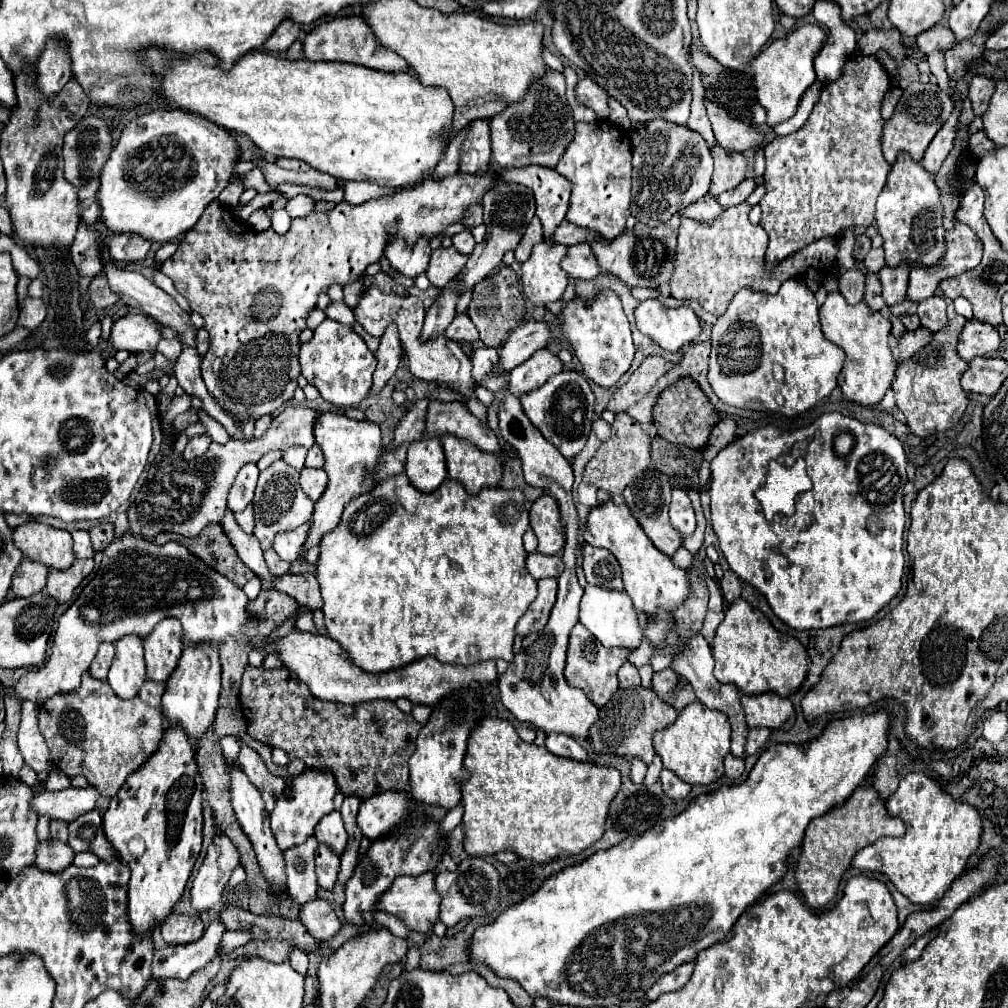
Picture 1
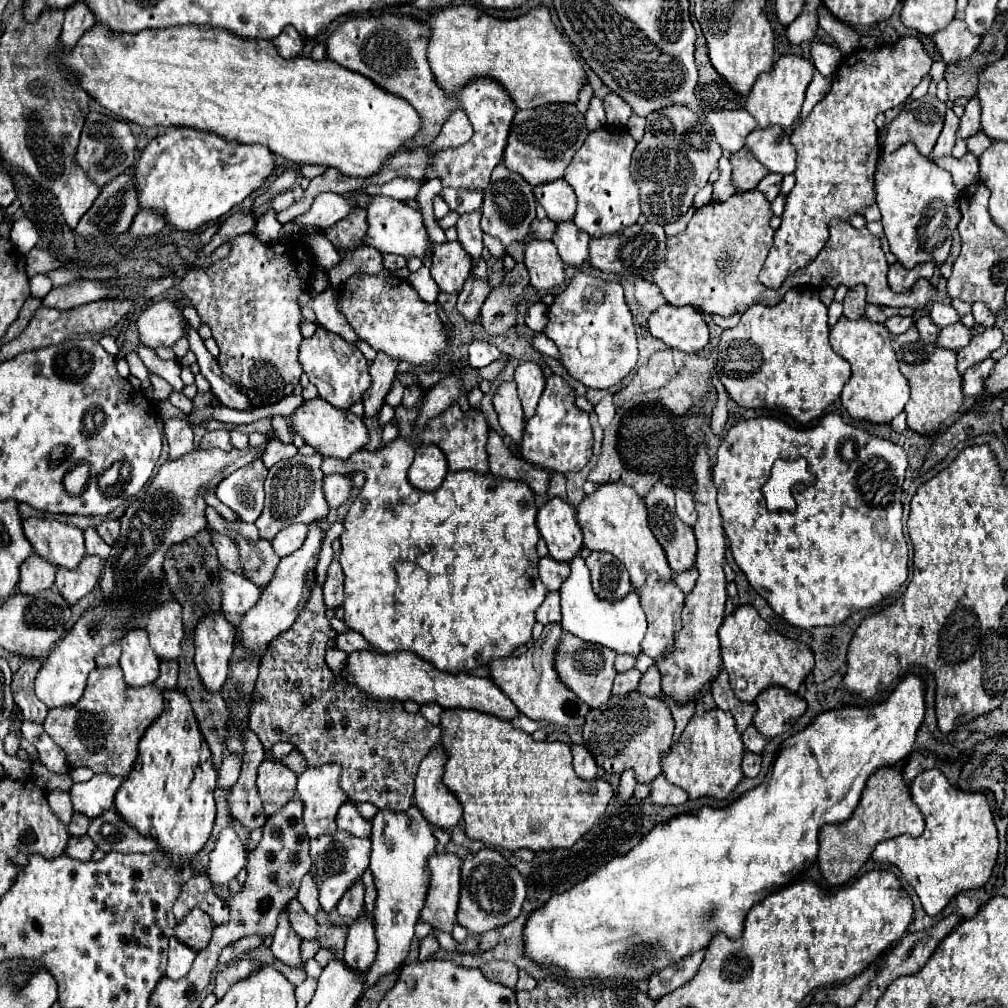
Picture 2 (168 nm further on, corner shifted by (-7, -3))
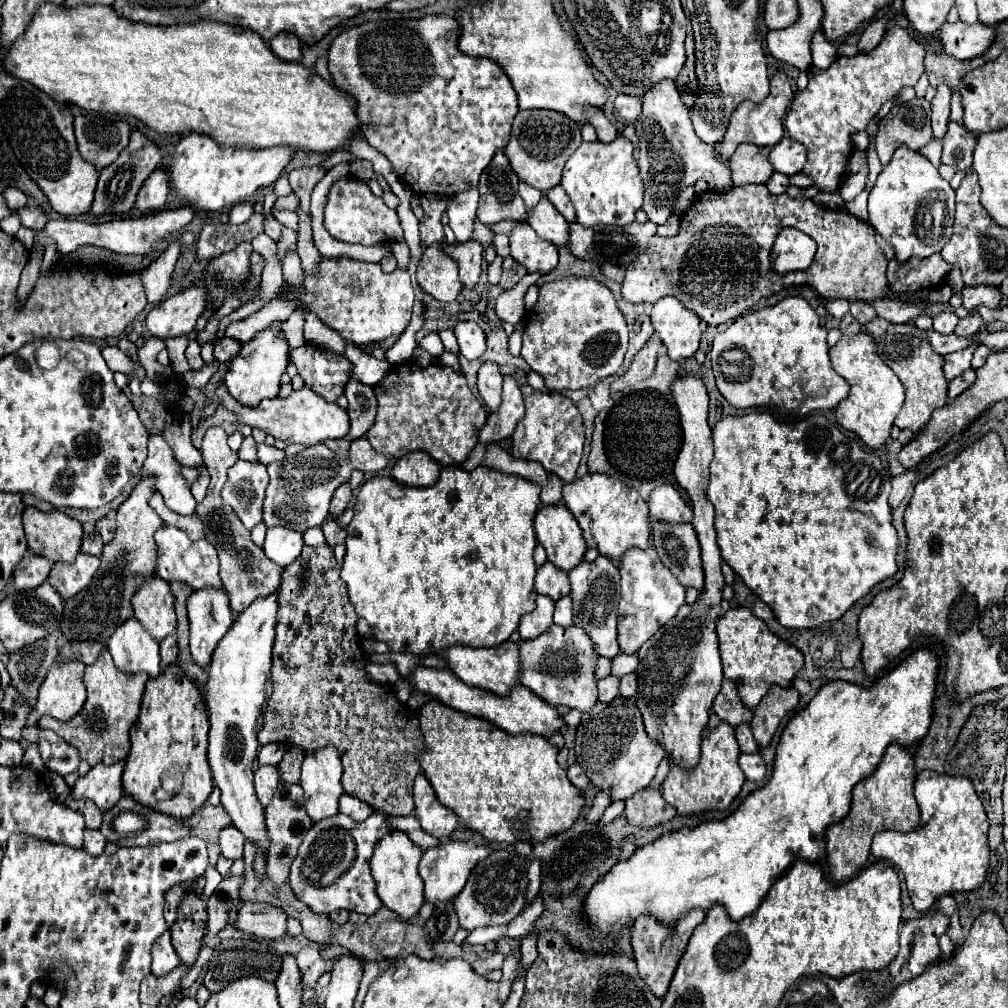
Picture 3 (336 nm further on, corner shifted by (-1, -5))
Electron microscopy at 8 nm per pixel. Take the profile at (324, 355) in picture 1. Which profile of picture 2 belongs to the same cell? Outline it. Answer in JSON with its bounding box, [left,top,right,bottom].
[300,325,370,409]

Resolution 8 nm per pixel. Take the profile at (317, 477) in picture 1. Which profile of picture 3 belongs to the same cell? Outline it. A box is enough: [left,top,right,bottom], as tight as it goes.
[330,483,352,519]

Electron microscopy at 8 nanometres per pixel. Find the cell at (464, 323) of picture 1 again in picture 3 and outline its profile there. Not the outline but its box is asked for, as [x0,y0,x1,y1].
[440,239,484,289]

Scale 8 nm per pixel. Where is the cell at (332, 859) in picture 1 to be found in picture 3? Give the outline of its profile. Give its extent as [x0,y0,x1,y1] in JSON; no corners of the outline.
[288,811,394,915]

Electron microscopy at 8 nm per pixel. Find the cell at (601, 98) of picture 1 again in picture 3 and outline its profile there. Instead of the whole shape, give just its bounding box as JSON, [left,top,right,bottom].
[614,95,642,121]

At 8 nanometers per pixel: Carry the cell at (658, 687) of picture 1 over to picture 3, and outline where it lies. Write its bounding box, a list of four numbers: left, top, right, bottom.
[620,673,638,697]

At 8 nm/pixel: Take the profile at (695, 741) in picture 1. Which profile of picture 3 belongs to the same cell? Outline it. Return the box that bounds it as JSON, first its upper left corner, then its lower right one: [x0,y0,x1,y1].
[662,723,744,815]

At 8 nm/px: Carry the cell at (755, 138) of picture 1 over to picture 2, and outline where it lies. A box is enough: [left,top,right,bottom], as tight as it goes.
[744,127,796,175]

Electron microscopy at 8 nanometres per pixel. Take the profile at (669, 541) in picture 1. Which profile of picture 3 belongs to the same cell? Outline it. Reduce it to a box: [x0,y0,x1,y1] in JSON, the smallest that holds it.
[652,523,704,589]

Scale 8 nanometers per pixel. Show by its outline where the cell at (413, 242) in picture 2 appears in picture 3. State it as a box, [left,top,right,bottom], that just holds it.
[324,177,402,245]

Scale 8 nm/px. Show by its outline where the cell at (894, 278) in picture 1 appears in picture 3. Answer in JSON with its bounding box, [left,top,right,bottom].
[888,253,950,293]

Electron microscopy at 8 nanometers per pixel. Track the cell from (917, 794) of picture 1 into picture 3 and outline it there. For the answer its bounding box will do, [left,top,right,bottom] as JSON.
[872,771,988,913]

